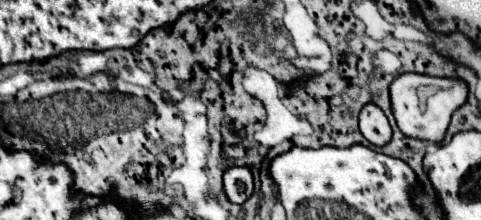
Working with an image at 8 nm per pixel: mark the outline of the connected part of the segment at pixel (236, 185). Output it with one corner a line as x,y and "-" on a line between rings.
228,168
222,176
224,194
232,204
244,204
252,194
252,174
248,168

